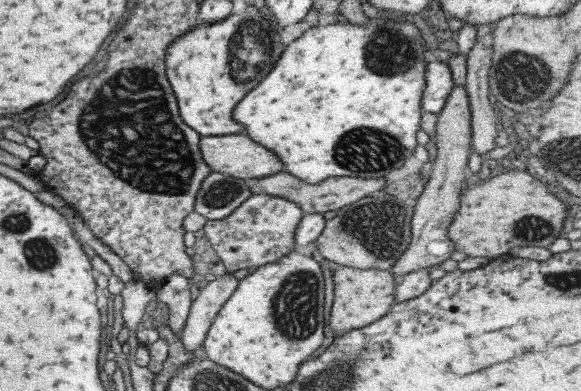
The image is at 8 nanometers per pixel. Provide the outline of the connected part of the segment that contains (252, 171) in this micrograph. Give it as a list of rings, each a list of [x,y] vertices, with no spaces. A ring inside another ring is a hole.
[[[244,133],[219,136],[199,136],[198,147],[203,162],[210,172],[237,179],[262,179],[278,172],[283,172],[284,166],[276,159],[276,155],[268,153],[258,143],[252,143]]]

